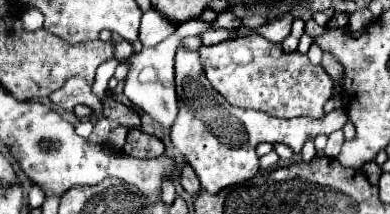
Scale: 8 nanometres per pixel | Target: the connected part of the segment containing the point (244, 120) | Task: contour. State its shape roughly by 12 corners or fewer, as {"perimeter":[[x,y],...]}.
{"perimeter":[[177,50],[171,142],[213,195],[259,172],[255,146],[341,130],[345,110],[281,120],[233,108]]}

